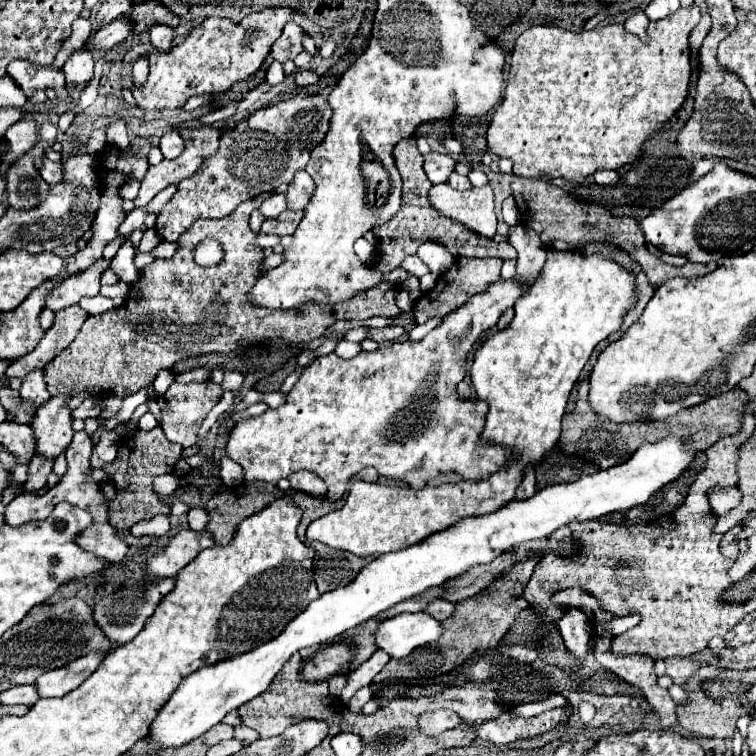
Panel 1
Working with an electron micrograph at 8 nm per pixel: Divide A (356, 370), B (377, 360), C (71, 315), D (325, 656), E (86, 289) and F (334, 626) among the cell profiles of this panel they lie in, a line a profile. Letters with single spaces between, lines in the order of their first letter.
A B
C
D
E
F

